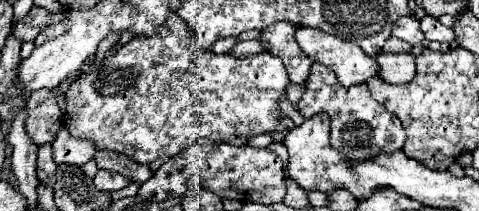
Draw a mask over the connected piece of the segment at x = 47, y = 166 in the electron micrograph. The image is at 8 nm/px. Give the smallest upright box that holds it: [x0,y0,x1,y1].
[38,144,56,186]

